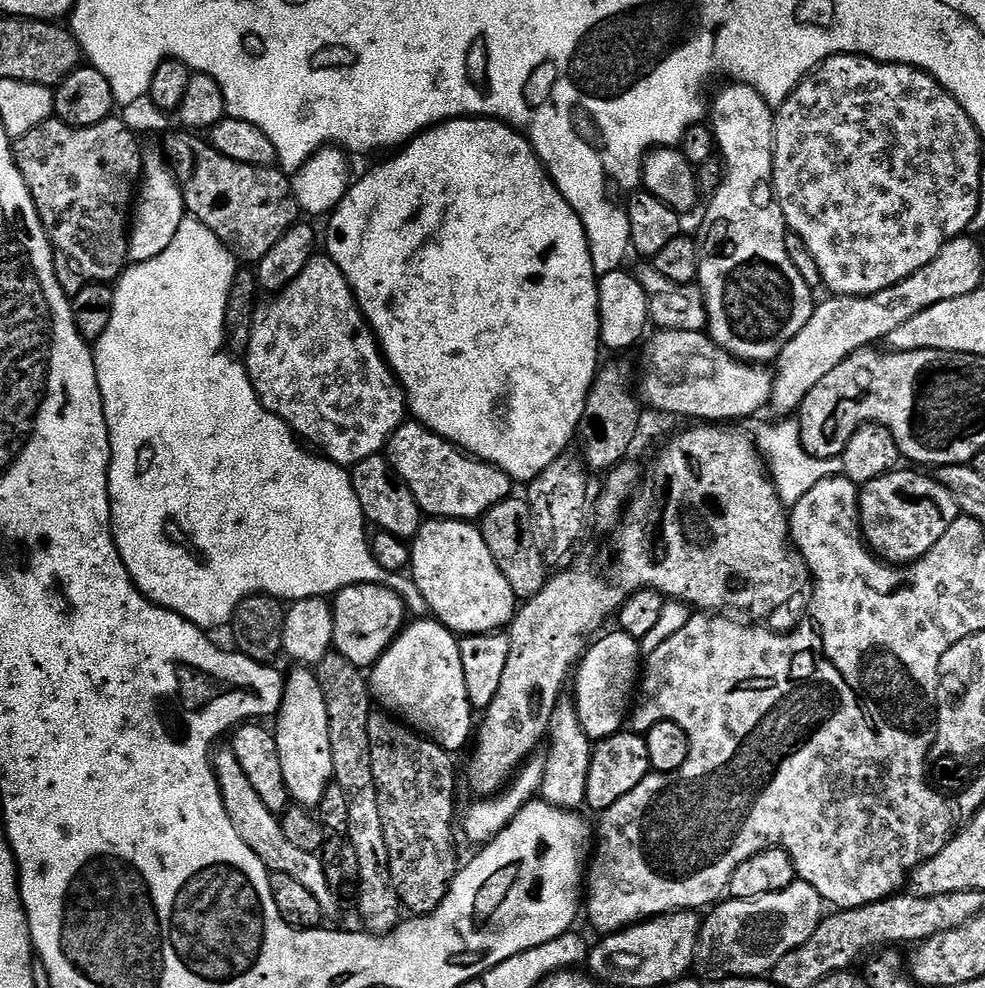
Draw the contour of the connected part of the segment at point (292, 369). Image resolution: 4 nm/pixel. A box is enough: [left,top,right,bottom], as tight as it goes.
[246,255,406,466]

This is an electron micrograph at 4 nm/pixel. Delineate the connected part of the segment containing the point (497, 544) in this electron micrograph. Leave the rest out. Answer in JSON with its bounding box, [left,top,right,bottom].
[478,498,550,601]

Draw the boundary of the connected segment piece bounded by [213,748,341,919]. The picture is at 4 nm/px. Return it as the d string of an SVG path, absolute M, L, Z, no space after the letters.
M230 748L220 749L213 757L213 768L216 772L216 781L219 783L219 792L222 794L223 805L226 806L227 816L234 823L234 828L241 835L242 842L254 851L260 861L268 868L269 873L284 873L301 882L306 890L310 890L314 898L318 899L319 908L323 917L334 918L340 912L340 900L330 890L326 882L325 870L322 868L320 857L315 852L300 850L291 845L282 833L279 817L262 802L262 798L255 793L254 786L242 771L238 758Z

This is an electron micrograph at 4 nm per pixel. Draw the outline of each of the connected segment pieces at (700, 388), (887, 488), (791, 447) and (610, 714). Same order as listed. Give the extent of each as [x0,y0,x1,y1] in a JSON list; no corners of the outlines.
[[643,328,773,422],[859,470,961,566],[750,418,844,506],[574,630,642,742]]

